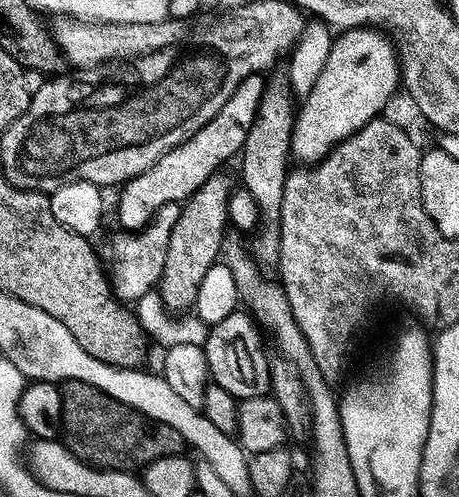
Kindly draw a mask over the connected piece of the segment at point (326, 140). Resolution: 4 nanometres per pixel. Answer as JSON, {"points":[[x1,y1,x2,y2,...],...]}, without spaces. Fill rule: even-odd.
{"points":[[351,26,333,37,328,58,320,72,319,80,307,96,301,97,294,117,290,151,295,161,310,166,326,157,344,138,375,119,390,100,390,95,400,88,400,56,394,53,394,44,386,40,385,31,374,26]]}

